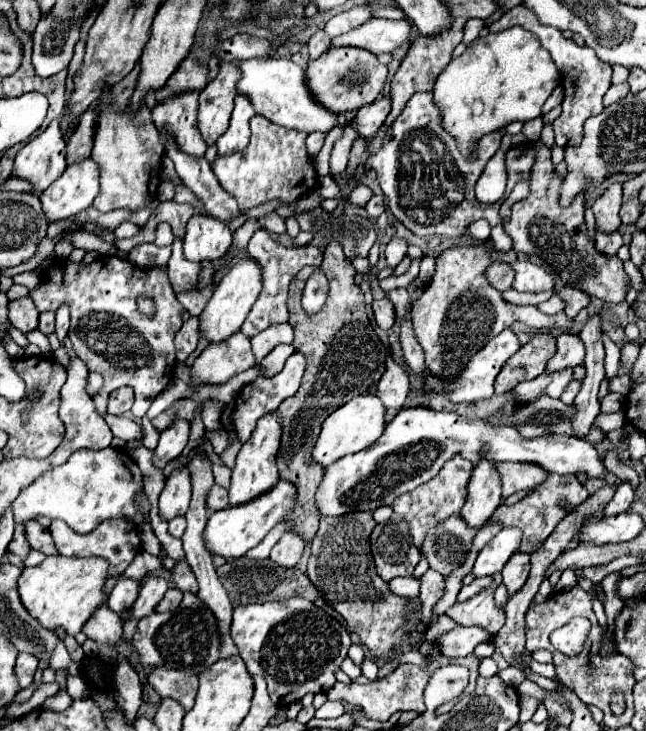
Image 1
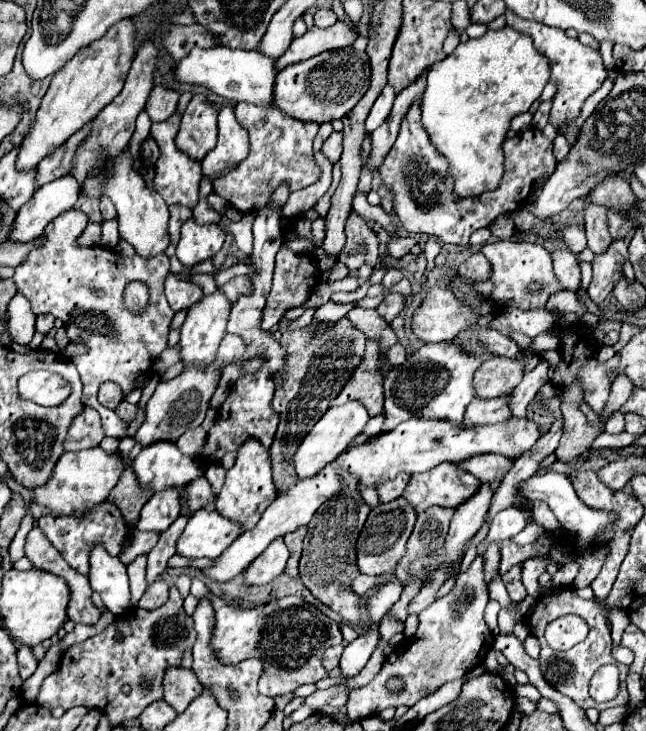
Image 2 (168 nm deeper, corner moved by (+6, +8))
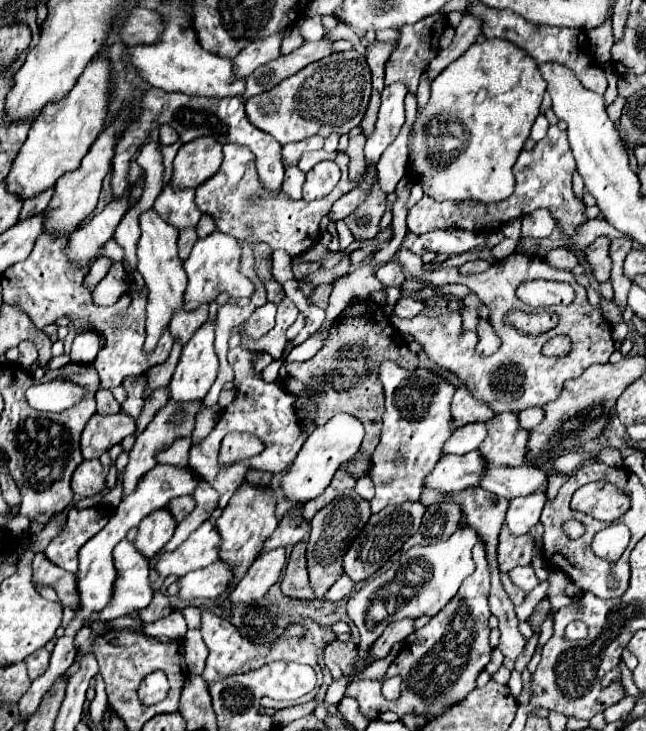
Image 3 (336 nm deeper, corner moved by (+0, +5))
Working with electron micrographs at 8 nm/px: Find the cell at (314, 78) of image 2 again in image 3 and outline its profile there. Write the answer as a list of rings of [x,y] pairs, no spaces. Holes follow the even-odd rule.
[[[356,50],[330,54],[298,74],[286,78],[270,92],[262,92],[246,102],[246,116],[258,130],[276,138],[282,146],[310,138],[314,134],[326,138],[330,134],[348,134],[362,122],[370,100],[370,68],[366,58]]]

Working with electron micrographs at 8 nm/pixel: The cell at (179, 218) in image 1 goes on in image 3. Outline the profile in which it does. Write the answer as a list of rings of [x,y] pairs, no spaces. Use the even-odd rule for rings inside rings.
[[[188,228],[188,230],[182,230],[182,232],[180,232],[178,252],[180,252],[180,260],[182,260],[182,262],[190,256],[190,250],[192,250],[192,246],[194,246],[196,240],[198,240],[198,236],[196,236],[196,230],[194,230],[194,228]]]

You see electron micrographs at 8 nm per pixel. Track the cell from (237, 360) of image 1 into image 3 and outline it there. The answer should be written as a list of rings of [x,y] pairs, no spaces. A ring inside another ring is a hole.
[[[172,398],[168,400],[168,404],[164,408],[160,408],[154,416],[154,420],[148,424],[148,428],[136,438],[134,448],[128,452],[128,466],[124,470],[124,494],[132,494],[140,482],[140,478],[144,474],[148,474],[154,466],[156,466],[156,452],[162,450],[162,446],[170,446],[170,442],[174,442],[174,438],[182,438],[182,436],[190,436],[194,430],[194,418],[196,412],[202,408],[202,402],[194,402],[194,404],[178,404]]]

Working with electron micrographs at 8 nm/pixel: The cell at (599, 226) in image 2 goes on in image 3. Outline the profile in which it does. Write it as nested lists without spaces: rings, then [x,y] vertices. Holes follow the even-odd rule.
[[[600,236],[598,240],[594,240],[586,250],[584,250],[584,260],[588,262],[588,266],[592,268],[592,276],[598,282],[606,282],[610,276],[610,256],[608,256],[608,246],[610,246],[610,238]]]

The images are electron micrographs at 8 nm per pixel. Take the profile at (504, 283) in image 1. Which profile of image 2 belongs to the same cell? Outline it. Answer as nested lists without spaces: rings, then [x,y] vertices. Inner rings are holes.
[[[474,253],[470,259],[466,259],[460,267],[458,273],[466,279],[472,279],[474,283],[482,283],[486,279],[490,279],[492,275],[492,265],[486,261],[484,253]]]

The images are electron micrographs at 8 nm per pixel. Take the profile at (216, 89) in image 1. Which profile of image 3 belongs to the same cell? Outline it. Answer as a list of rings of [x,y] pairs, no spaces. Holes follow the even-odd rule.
[[[198,138],[180,146],[174,158],[174,174],[170,184],[176,190],[196,188],[212,178],[222,164],[222,144],[214,138]]]

